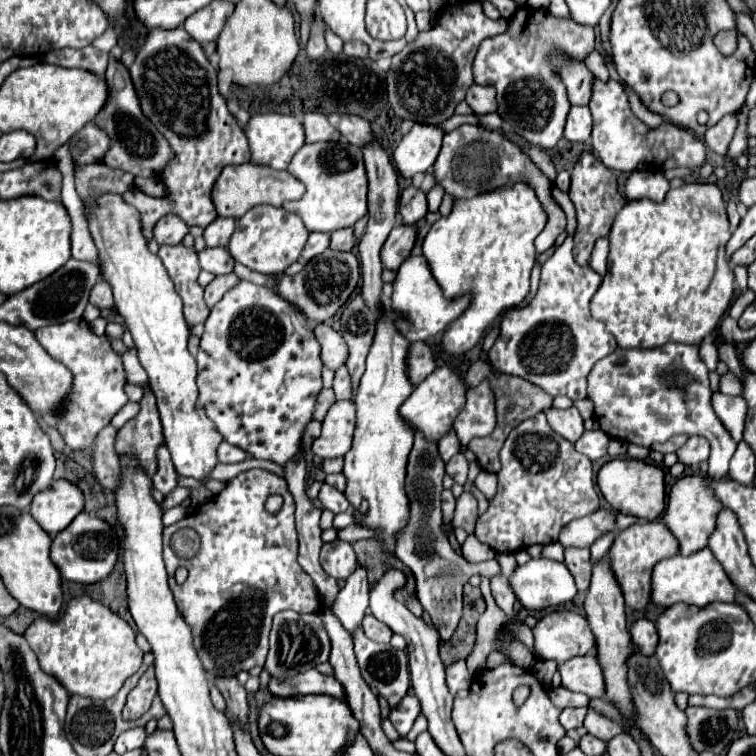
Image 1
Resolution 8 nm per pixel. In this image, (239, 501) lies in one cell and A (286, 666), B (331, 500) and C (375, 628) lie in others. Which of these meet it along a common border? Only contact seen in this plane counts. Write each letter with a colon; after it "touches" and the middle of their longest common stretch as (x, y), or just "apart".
A: touches (271, 626)
B: apart
C: apart

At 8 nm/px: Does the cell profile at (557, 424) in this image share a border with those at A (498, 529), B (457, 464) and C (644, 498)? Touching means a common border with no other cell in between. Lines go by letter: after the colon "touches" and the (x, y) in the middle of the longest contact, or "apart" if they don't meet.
A: touches (556, 431)
B: apart
C: apart

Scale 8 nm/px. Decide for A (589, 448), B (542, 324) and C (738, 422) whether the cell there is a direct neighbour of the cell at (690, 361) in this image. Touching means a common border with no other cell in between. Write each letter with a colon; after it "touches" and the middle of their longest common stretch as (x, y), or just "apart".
A: touches (605, 433)
B: touches (592, 368)
C: touches (721, 421)

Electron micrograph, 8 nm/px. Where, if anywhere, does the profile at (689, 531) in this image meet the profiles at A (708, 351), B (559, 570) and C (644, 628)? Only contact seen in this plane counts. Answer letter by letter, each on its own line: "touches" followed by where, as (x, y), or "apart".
A: apart
B: apart
C: apart

